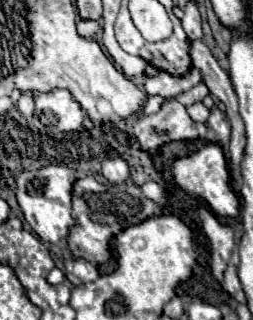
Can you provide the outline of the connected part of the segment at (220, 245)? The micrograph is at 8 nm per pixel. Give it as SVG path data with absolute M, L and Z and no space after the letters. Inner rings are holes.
M202 205L198 211L200 231L210 241L210 269L214 279L220 283L224 267L230 261L230 251L234 249L234 231L228 225L220 225L214 217L214 213L206 205Z

